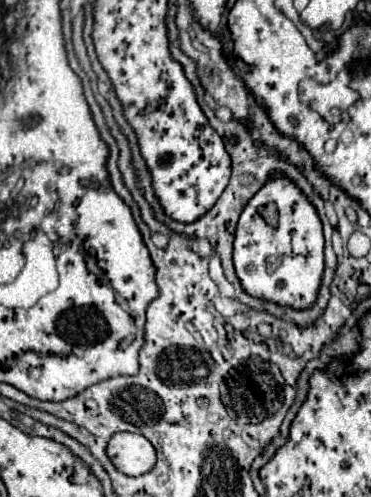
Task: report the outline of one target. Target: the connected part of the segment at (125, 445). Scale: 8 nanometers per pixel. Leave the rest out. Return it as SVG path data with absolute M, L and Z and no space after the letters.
M116 432L106 446L106 454L116 470L126 476L146 474L156 460L154 446L144 436L132 432Z

